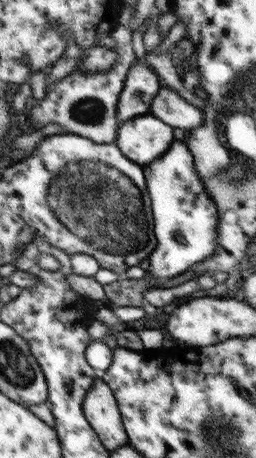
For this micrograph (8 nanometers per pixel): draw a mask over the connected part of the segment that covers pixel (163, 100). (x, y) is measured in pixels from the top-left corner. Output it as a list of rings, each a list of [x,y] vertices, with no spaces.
[[[163,83],[159,92],[153,98],[151,104],[151,115],[157,119],[163,119],[163,123],[179,129],[192,130],[203,124],[203,111],[195,105],[187,102],[177,90],[169,88]]]

